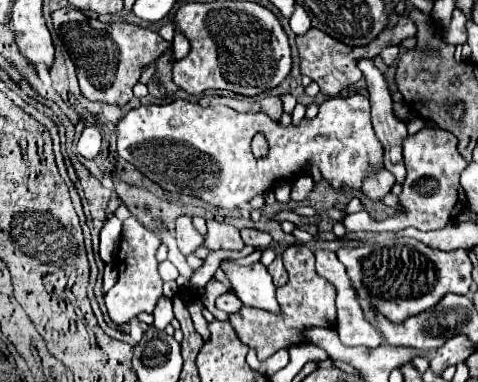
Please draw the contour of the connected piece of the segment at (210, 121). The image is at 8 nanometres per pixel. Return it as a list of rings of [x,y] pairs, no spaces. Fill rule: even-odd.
[[[361,93],[349,97],[329,97],[319,105],[319,113],[313,119],[303,117],[299,125],[281,125],[265,113],[239,113],[227,105],[201,107],[185,99],[177,99],[167,105],[141,105],[131,109],[117,125],[117,153],[135,165],[147,179],[161,185],[165,191],[193,195],[207,201],[223,211],[235,211],[249,203],[255,195],[269,193],[281,181],[295,183],[309,167],[317,167],[323,179],[335,189],[361,189],[363,181],[375,175],[383,167],[383,145],[377,139],[371,117],[369,99]],[[257,131],[263,131],[269,143],[269,155],[265,159],[255,159],[249,143]]]

